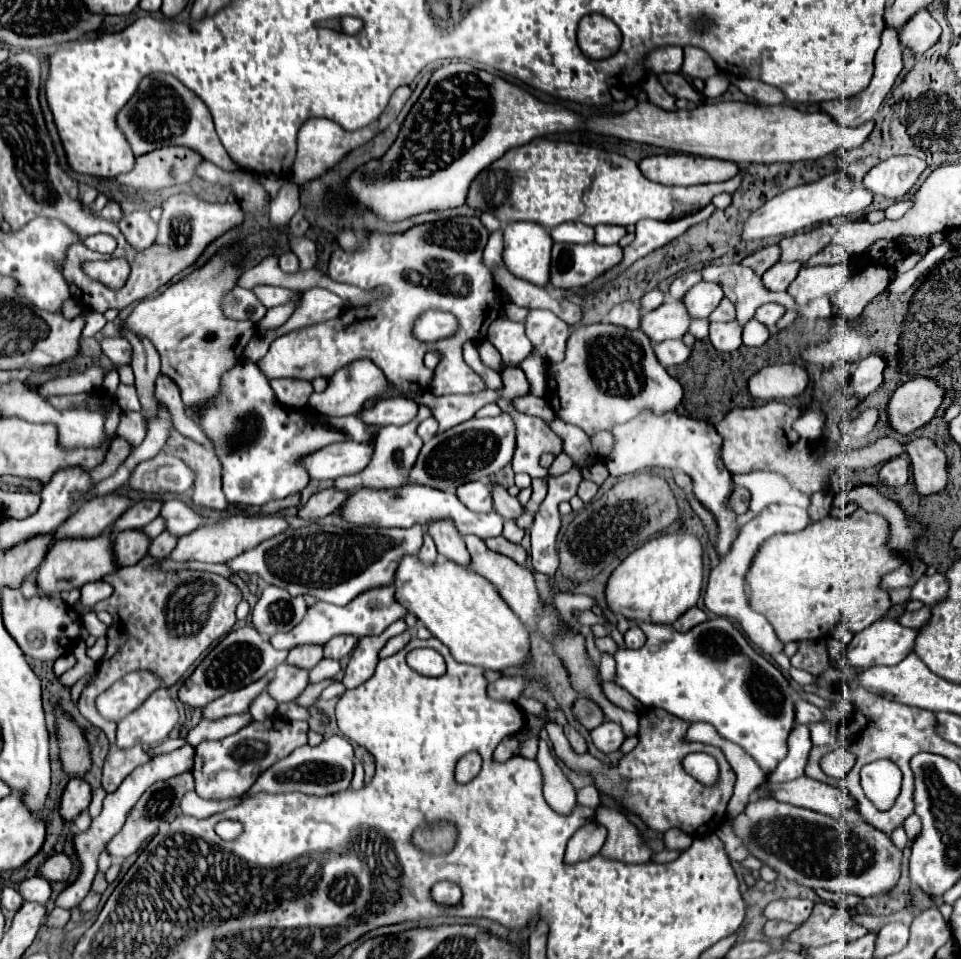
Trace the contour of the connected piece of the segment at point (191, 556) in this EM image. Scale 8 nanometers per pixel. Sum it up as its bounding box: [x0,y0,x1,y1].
[170,516,286,564]

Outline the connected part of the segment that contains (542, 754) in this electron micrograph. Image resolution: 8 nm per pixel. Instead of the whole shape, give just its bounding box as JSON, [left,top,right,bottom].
[534,740,578,816]

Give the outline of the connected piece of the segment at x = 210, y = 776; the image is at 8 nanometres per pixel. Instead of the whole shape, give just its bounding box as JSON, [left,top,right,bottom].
[194,718,308,800]

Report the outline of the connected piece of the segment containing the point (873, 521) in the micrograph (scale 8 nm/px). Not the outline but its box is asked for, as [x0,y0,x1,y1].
[744,510,902,642]

